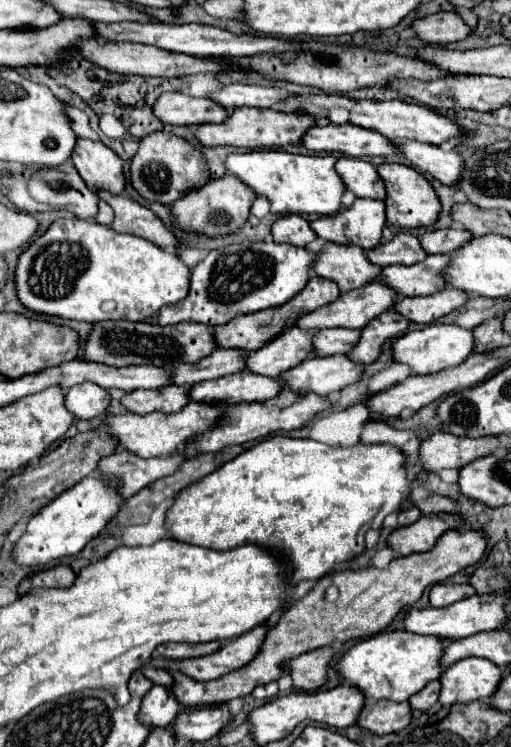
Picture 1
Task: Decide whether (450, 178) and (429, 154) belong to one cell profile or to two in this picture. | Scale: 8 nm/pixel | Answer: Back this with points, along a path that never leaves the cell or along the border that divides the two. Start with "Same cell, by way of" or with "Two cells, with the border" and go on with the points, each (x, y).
Same cell, by way of (443, 166)

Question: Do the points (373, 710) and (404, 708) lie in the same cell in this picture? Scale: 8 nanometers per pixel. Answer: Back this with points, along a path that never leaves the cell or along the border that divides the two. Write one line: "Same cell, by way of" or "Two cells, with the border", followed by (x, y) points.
Same cell, by way of (388, 712)

